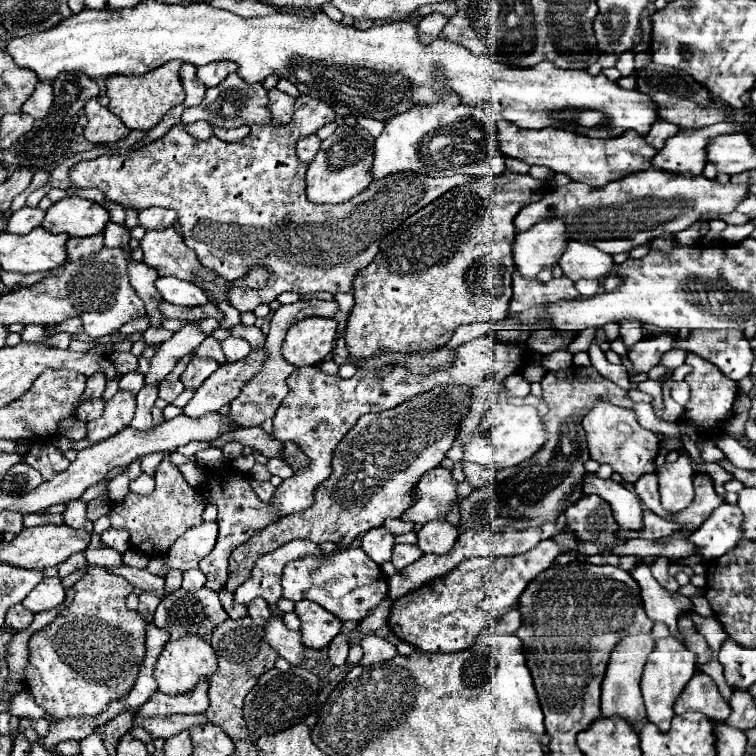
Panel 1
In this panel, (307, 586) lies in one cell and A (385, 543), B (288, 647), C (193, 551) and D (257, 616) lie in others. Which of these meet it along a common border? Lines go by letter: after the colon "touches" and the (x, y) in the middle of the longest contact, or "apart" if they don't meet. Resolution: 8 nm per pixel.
A: touches (369, 557)
B: apart
C: apart
D: apart

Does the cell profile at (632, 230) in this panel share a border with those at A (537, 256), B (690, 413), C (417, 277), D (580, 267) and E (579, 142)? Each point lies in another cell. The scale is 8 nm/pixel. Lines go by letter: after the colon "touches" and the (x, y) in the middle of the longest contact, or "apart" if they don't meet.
A: touches (550, 218)
B: apart
C: touches (515, 216)
D: touches (593, 245)
E: touches (609, 182)

